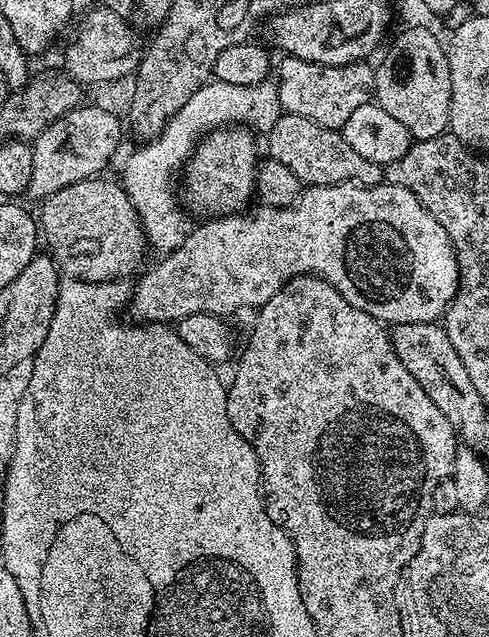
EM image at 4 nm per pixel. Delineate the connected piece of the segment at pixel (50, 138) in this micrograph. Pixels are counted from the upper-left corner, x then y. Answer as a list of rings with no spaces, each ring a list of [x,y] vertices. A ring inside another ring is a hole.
[[[83,103],[64,115],[45,129],[40,136],[33,138],[28,160],[32,167],[29,196],[45,199],[56,191],[68,187],[77,181],[86,181],[89,177],[105,174],[110,160],[118,153],[118,144],[122,141],[124,121],[110,109],[101,109],[98,105]]]

